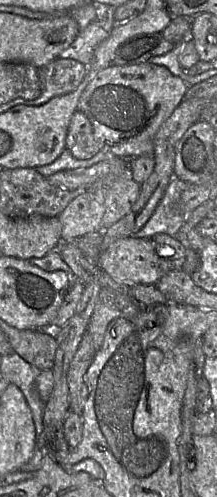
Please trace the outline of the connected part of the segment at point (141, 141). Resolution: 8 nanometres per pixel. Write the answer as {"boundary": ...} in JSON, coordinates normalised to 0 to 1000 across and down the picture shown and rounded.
{"boundary":[[[641,127],[590,133],[507,131],[498,137],[456,143],[433,157],[410,165],[401,175],[378,185],[364,205],[359,223],[387,227],[424,247],[433,276],[461,286],[465,304],[502,308],[539,316],[641,316],[691,314],[710,318],[710,276],[737,254],[779,237],[806,217],[848,201],[871,171],[839,157],[797,151],[760,133],[719,131],[705,127]]]}

